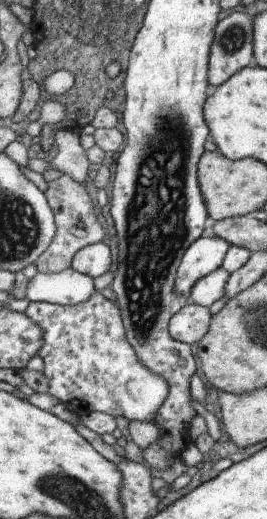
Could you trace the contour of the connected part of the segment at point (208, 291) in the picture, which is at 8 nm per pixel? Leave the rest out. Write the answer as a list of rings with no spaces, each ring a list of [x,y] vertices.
[[[222,267],[210,271],[200,280],[196,280],[188,292],[188,300],[195,305],[208,307],[224,294],[228,275]]]

